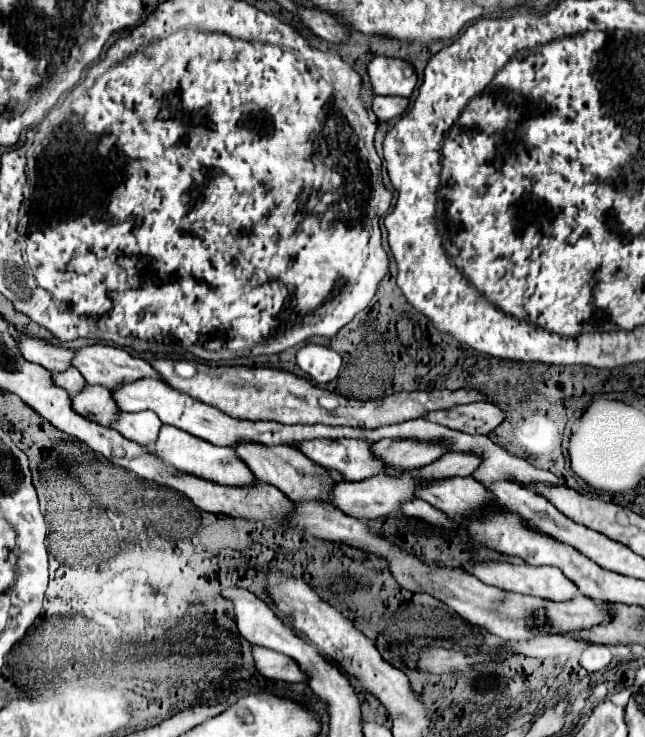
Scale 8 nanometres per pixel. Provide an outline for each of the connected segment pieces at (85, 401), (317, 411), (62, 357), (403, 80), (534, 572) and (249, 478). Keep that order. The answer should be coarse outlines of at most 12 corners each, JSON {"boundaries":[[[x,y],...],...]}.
{"boundaries":[[[85,384],[71,394],[71,408],[109,426],[119,408],[109,388]],[[209,366],[177,392],[239,420],[381,428],[489,400],[481,390],[353,400],[283,370]],[[19,332],[17,348],[25,360],[47,370],[71,366],[71,350]],[[375,56],[367,66],[373,94],[411,96],[417,74],[405,60]],[[467,564],[505,592],[567,602],[575,584],[553,566]],[[163,426],[147,448],[165,464],[225,486],[255,482],[231,448]]]}

